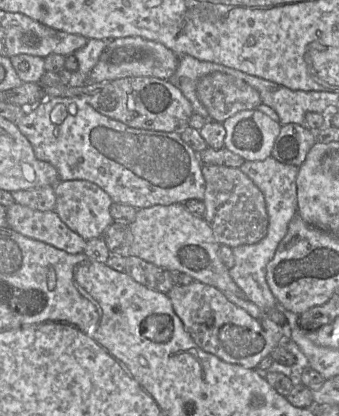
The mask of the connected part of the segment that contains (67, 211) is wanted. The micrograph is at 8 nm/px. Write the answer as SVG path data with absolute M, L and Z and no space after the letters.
M88 180L58 181L54 185L54 190L56 194L54 211L71 230L82 236L86 241L101 237L104 231L114 223L110 214L113 201L96 184Z

